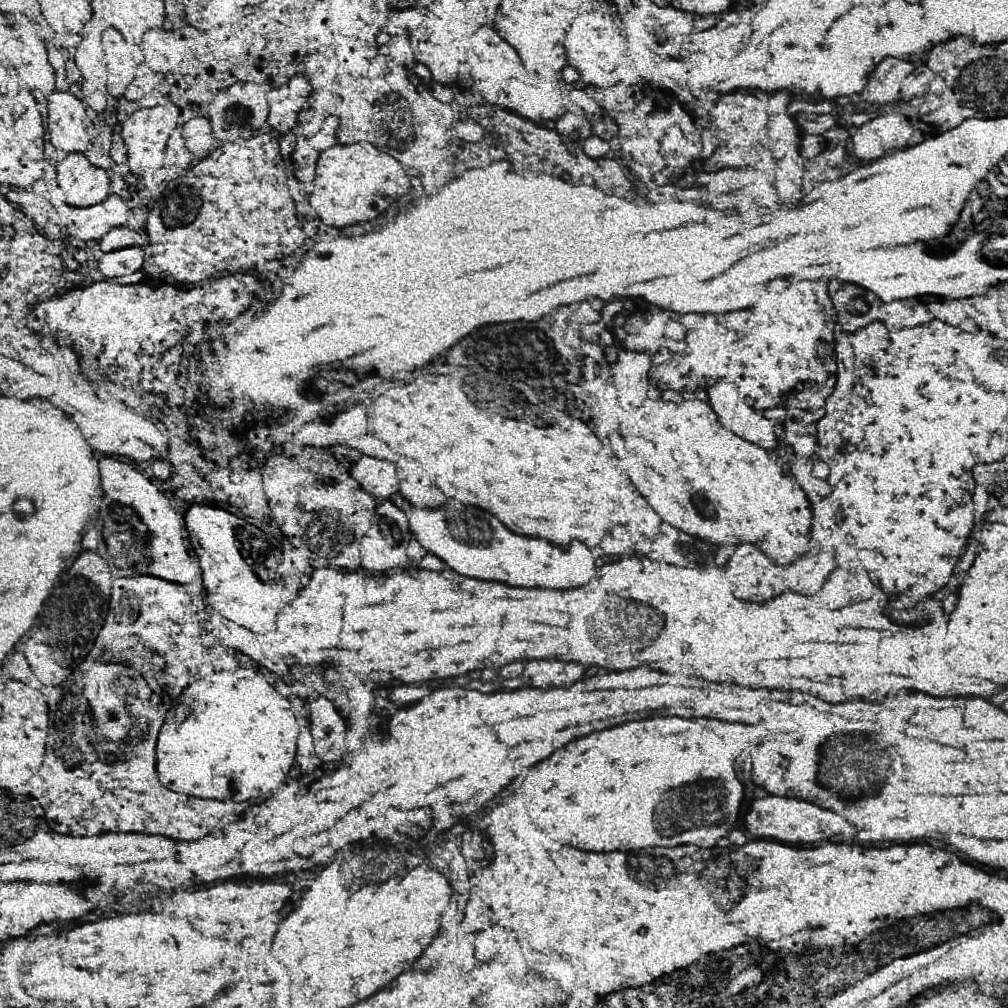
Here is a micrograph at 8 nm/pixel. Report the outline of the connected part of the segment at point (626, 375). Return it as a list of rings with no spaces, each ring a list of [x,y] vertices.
[[[627,349],[619,351],[613,383],[623,403],[639,407],[647,399],[647,391],[651,385],[649,369],[651,369],[651,357],[647,357],[647,353],[629,353]]]

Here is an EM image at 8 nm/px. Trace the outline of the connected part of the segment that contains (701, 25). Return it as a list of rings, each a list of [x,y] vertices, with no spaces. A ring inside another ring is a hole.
[[[695,13],[693,19],[695,19],[695,31],[705,31],[705,29],[711,29],[717,23],[719,15],[697,15]]]

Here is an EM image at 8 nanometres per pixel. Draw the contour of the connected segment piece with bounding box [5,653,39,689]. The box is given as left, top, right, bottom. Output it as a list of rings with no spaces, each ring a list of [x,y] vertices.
[[[13,653],[13,657],[9,659],[9,663],[7,663],[5,669],[7,669],[7,673],[9,673],[11,679],[21,681],[21,683],[25,683],[25,685],[29,685],[33,689],[39,689],[39,683],[33,677],[33,671],[31,671],[31,667],[29,667],[29,663],[27,663],[27,659],[25,659],[23,653]]]

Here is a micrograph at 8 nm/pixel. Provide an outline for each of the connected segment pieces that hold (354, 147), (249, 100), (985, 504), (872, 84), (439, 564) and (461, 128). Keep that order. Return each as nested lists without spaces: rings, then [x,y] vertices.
[[[337,143],[325,149],[317,161],[311,203],[327,227],[349,227],[375,219],[388,209],[391,199],[405,195],[411,186],[405,167],[387,153],[367,143]]]
[[[235,83],[227,89],[221,89],[209,107],[213,139],[219,143],[241,141],[241,139],[253,137],[253,133],[267,121],[267,117],[269,117],[269,101],[261,93],[261,89],[253,83]]]
[[[979,485],[977,486],[976,490],[972,494],[972,499],[975,505],[975,511],[982,515],[989,512],[989,509],[991,508],[991,497],[983,487]]]
[[[885,57],[875,71],[867,77],[867,83],[861,91],[863,101],[867,103],[891,103],[899,91],[903,79],[913,71],[913,63],[899,57]]]
[[[427,553],[423,557],[423,561],[419,563],[419,567],[421,569],[429,569],[429,571],[439,571],[439,569],[443,569],[443,561],[439,557],[435,557],[433,553]]]
[[[463,119],[455,125],[455,131],[457,131],[457,137],[467,141],[467,143],[477,143],[481,141],[483,137],[483,127],[475,121],[475,119]]]

